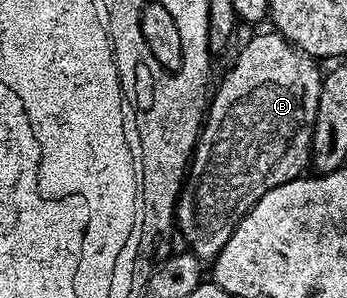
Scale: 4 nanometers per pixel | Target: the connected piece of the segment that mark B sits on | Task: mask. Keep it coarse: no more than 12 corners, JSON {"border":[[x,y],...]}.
{"border":[[254,35],[213,92],[176,204],[212,261],[312,163],[323,72]]}

